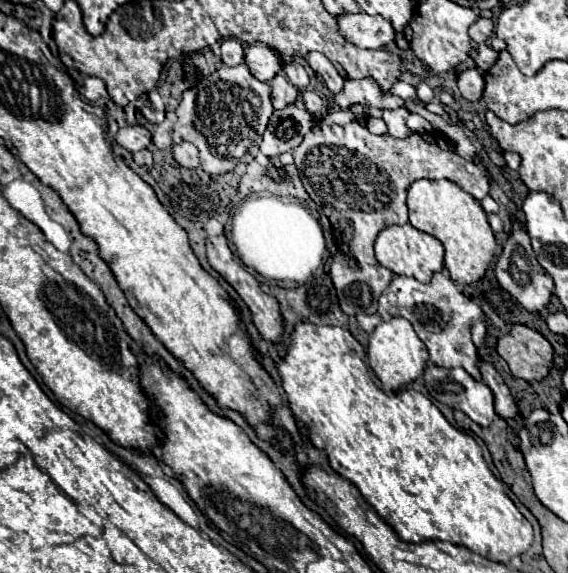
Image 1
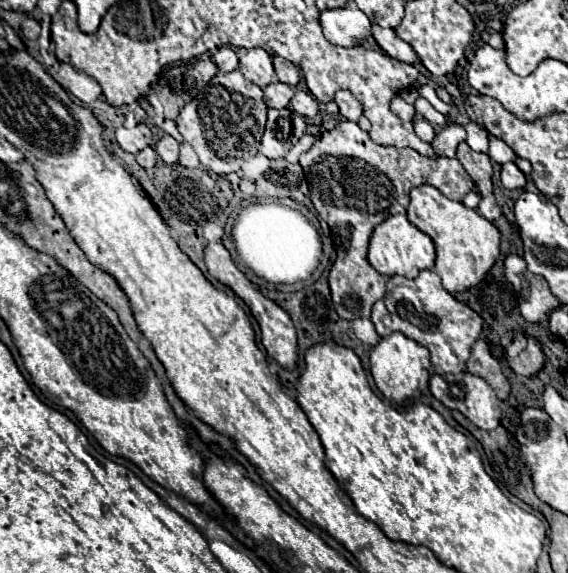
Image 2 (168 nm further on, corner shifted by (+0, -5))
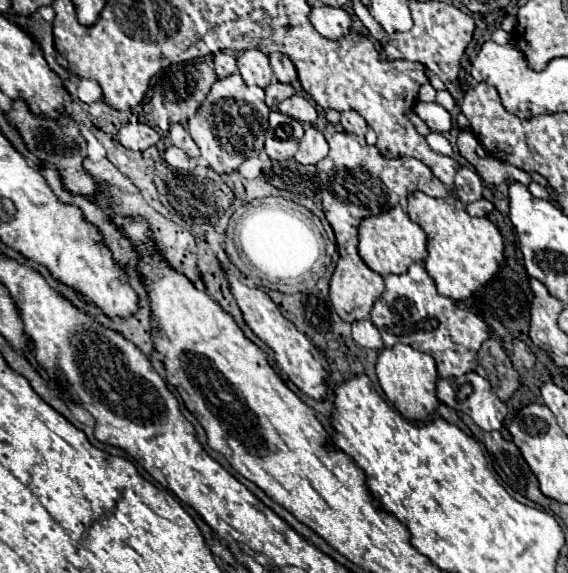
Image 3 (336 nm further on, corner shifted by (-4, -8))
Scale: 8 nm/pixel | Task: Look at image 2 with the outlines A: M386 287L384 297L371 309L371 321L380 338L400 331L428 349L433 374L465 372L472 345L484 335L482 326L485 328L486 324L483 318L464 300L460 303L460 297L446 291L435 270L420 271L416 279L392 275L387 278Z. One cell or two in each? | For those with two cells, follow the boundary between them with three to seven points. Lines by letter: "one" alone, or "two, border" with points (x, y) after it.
A: one

